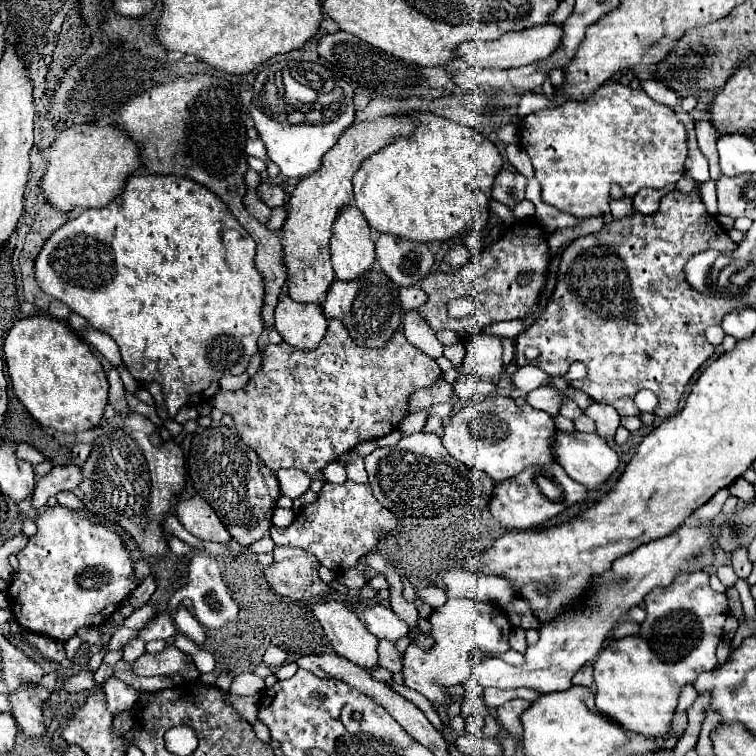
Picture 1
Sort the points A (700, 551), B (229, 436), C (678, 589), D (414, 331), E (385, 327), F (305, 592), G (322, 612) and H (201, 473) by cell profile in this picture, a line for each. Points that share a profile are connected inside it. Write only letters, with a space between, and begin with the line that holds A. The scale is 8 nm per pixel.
A
B H
C
D
E
F
G

